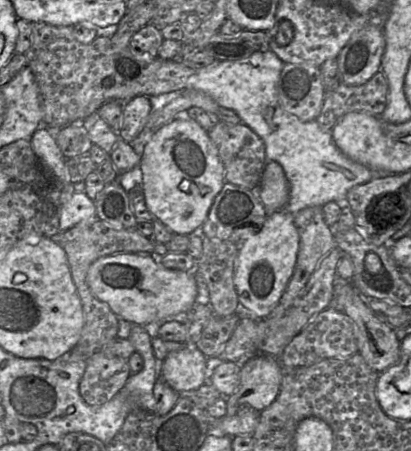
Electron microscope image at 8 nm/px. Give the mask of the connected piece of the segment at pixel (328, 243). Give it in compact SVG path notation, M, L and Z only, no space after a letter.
M321 206L304 208L294 215L293 220L299 233L299 250L296 266L293 276L290 279L278 305L265 319L280 319L282 316L284 316L286 311L292 306L299 292L306 285L321 259L332 249L338 248L335 246L335 237L332 229L325 223Z

